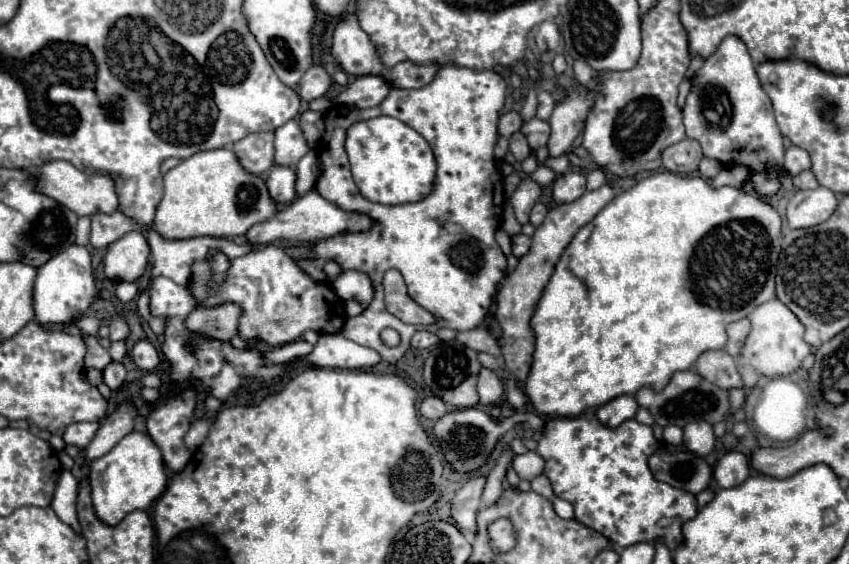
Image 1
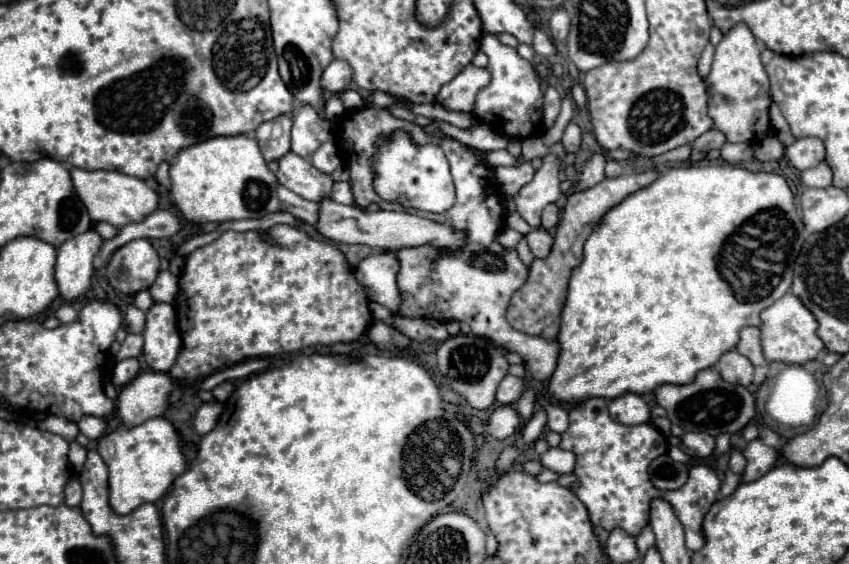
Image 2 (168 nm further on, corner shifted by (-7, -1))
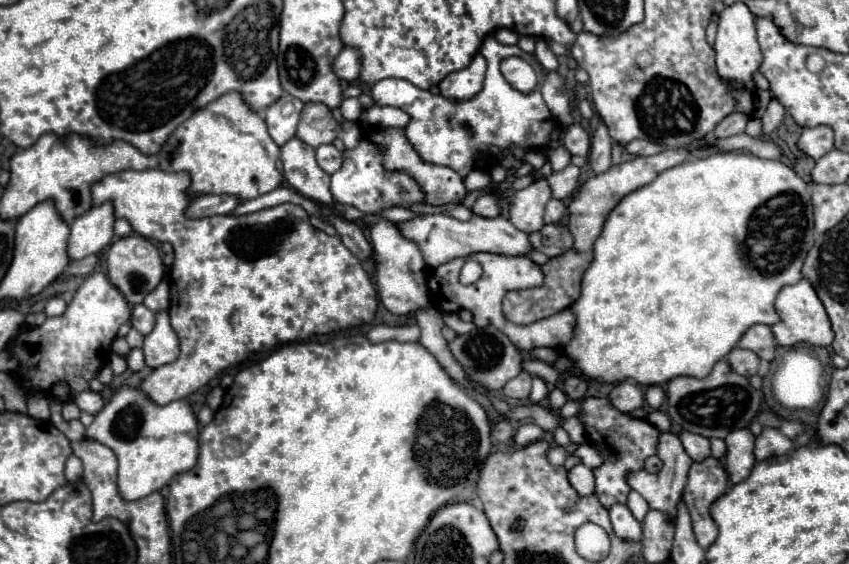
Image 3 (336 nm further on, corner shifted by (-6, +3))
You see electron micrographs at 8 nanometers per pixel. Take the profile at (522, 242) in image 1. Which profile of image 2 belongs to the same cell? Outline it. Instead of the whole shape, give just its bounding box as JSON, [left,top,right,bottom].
[525,229,553,257]

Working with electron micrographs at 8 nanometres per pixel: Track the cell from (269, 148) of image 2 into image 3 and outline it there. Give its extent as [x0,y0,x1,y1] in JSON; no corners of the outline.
[264,95,304,147]

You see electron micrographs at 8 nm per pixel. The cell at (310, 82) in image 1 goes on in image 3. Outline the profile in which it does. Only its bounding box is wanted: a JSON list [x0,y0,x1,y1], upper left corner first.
[334,47,360,81]

